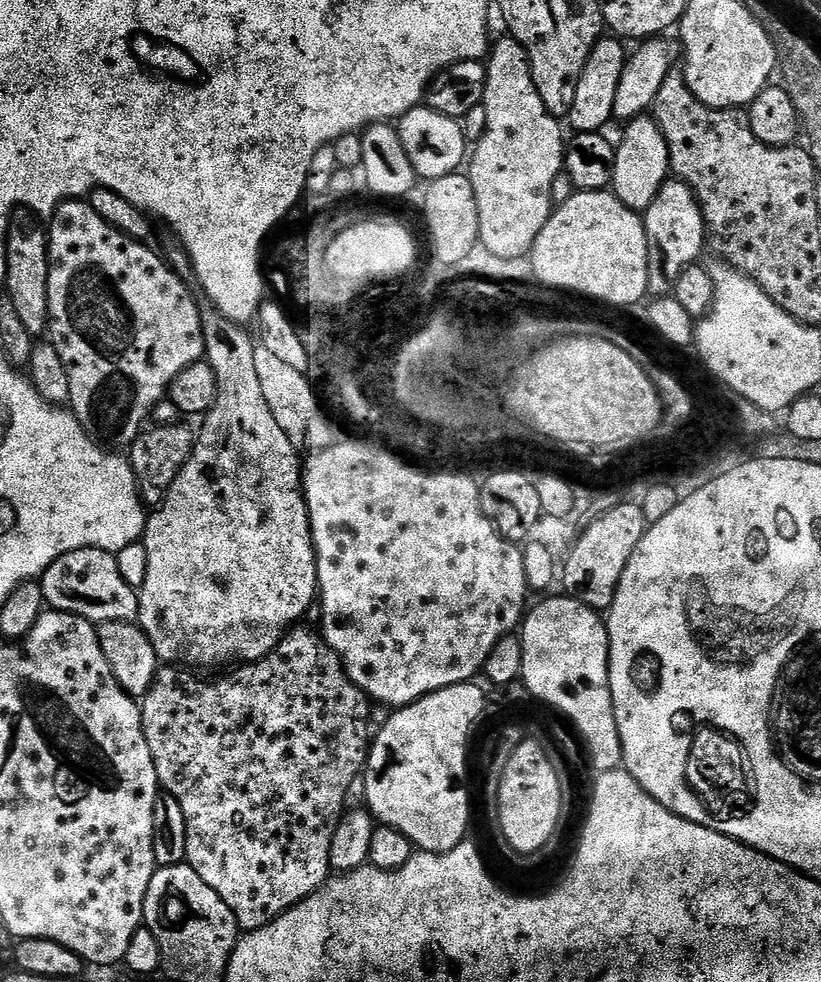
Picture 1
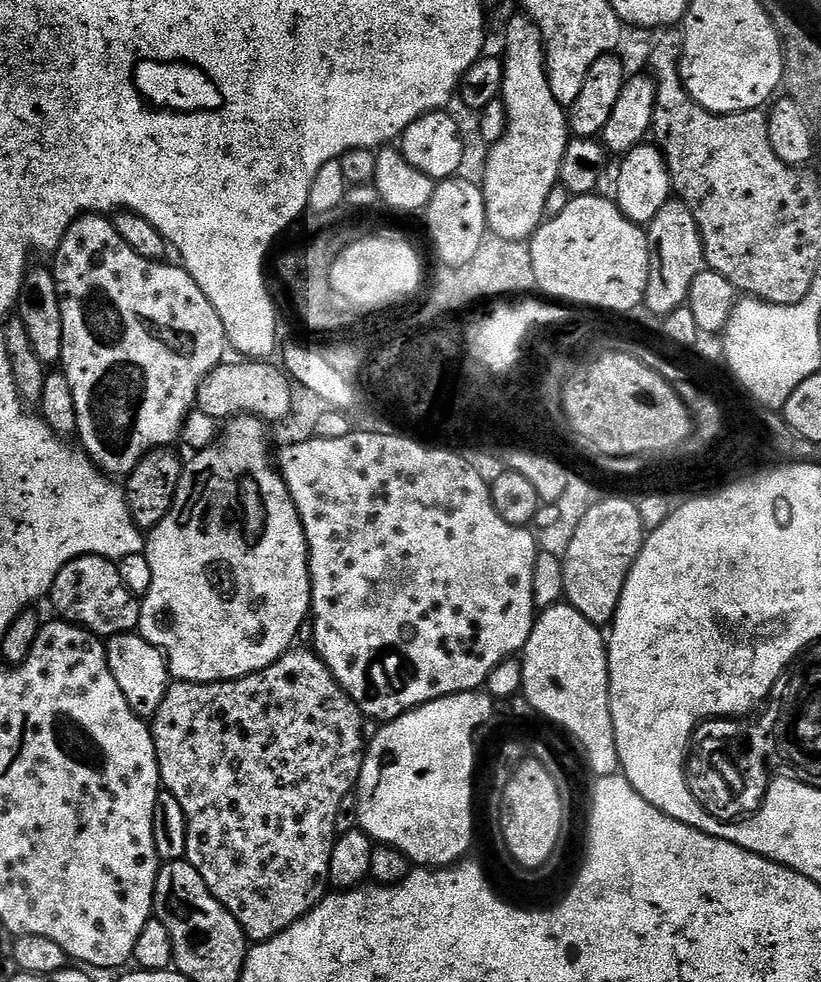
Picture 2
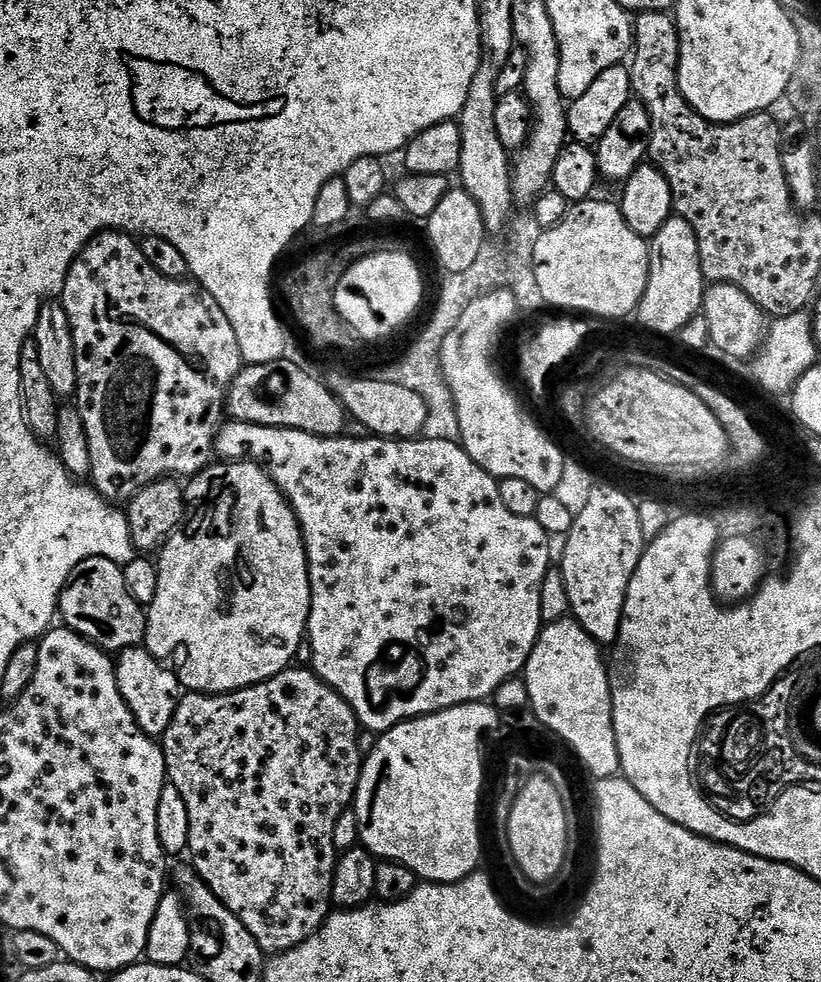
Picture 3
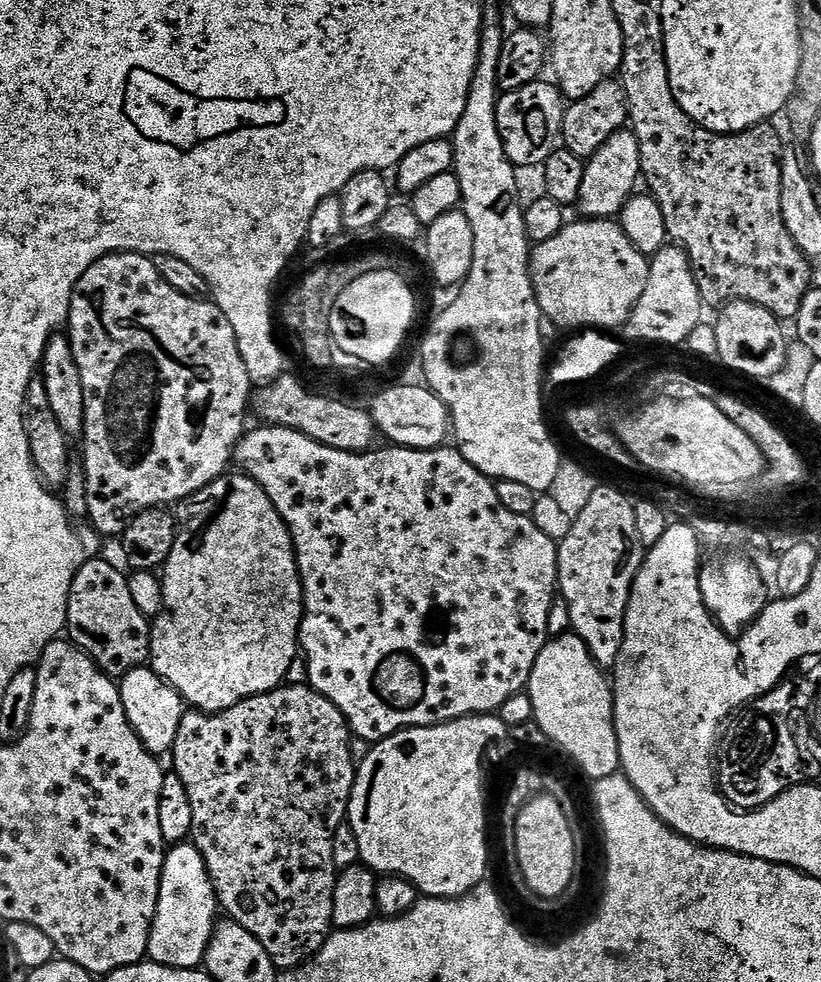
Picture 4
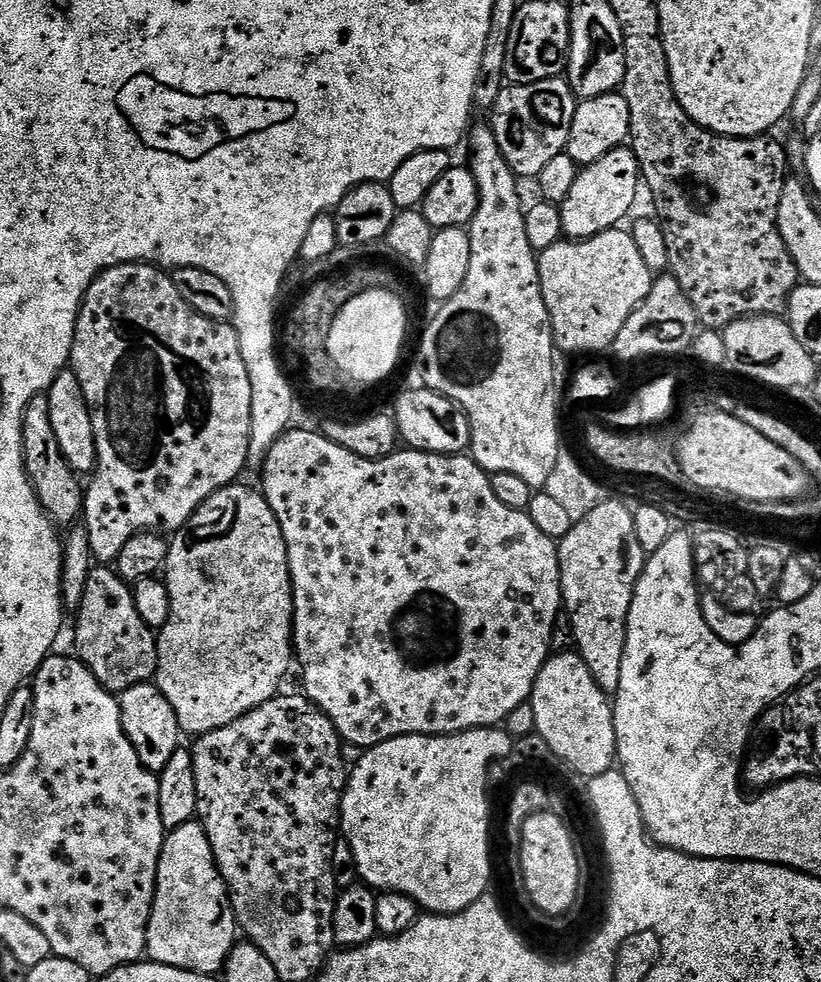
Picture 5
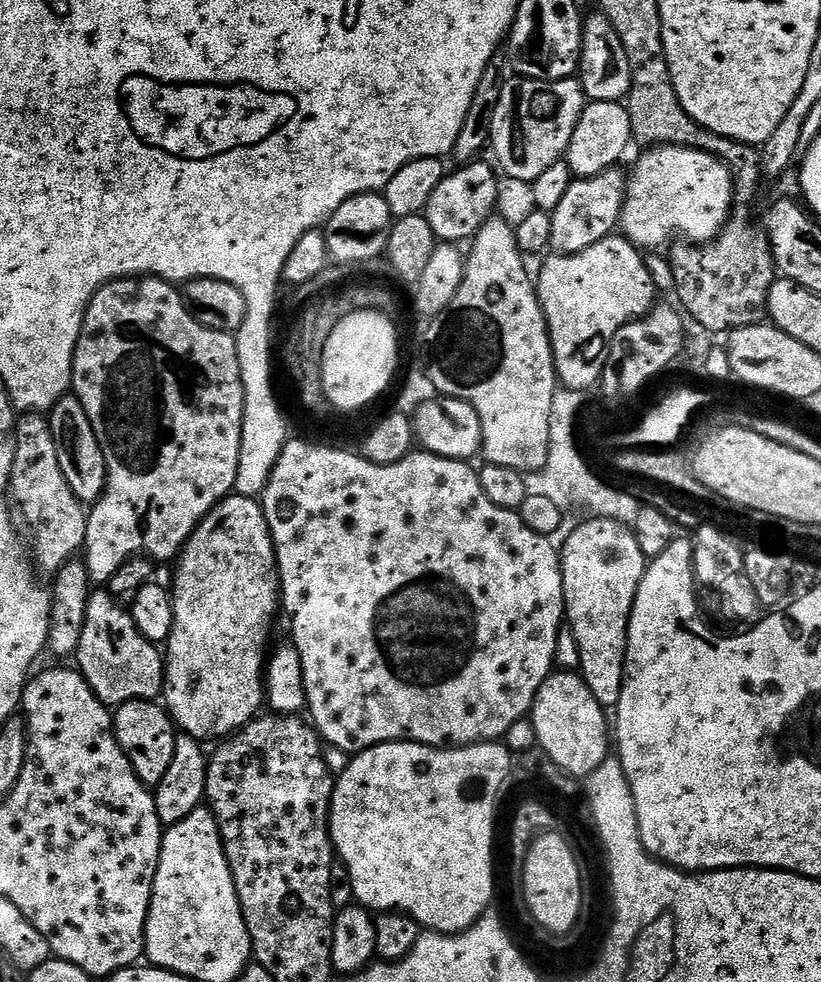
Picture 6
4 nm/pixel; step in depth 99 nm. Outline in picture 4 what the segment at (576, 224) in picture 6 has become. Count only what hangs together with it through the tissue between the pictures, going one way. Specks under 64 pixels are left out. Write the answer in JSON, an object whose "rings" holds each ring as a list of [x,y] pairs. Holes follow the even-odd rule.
{"rings":[[[630,130],[610,134],[610,138],[606,138],[606,142],[602,142],[598,151],[593,156],[587,157],[578,208],[584,211],[581,213],[585,217],[594,220],[619,217],[624,204],[637,191],[636,183],[639,185],[641,180],[638,138]]]}

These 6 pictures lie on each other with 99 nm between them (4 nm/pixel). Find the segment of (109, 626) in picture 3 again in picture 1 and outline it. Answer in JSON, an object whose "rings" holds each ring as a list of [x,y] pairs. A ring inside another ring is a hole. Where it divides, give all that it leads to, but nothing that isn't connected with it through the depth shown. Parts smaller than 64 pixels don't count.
{"rings":[[[70,550],[70,554],[62,554],[46,569],[38,583],[49,609],[81,616],[97,626],[106,622],[132,622],[140,615],[139,591],[122,578],[115,555],[106,550]]]}

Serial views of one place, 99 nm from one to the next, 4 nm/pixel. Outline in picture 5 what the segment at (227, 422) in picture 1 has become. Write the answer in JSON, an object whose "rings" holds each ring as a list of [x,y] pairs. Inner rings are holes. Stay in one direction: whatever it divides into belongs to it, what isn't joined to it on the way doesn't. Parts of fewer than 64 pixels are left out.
{"rings":[[[244,482],[228,484],[222,490],[218,490],[208,498],[190,519],[185,528],[180,529],[171,537],[168,546],[168,562],[164,566],[162,579],[170,590],[170,618],[166,626],[159,629],[156,637],[156,649],[158,650],[158,666],[154,683],[162,690],[166,702],[174,706],[174,714],[180,723],[181,733],[199,738],[213,732],[222,730],[222,726],[230,726],[238,718],[250,714],[258,706],[270,702],[281,691],[284,679],[288,676],[288,667],[294,664],[294,641],[292,639],[292,579],[290,578],[290,566],[288,565],[288,547],[282,538],[282,526],[270,510],[268,499],[259,491],[247,488]]]}

